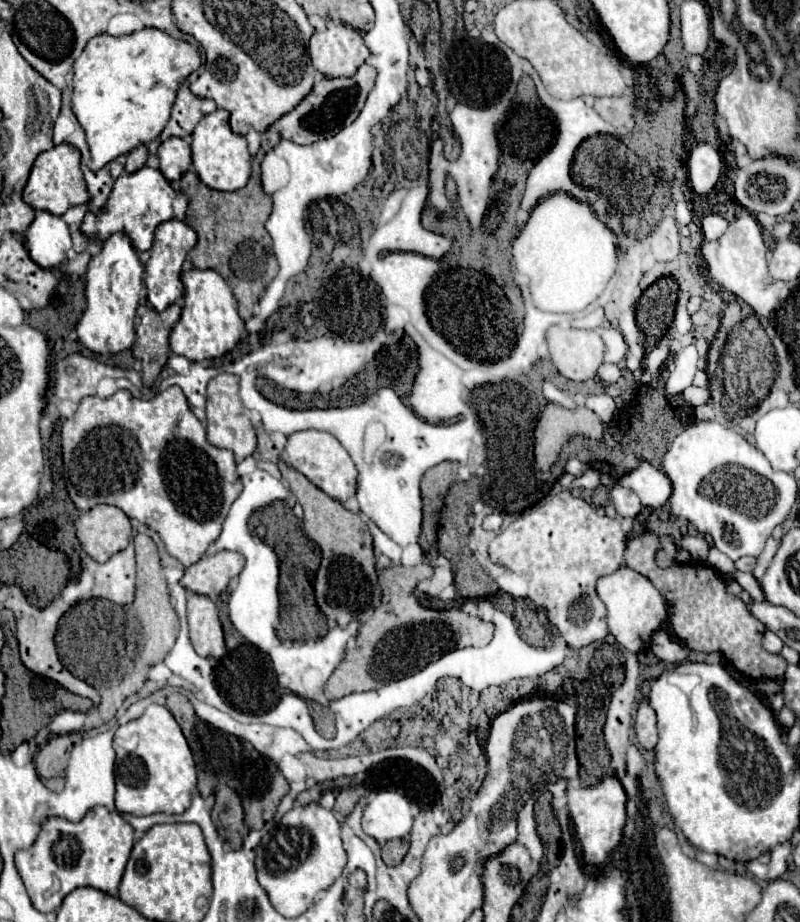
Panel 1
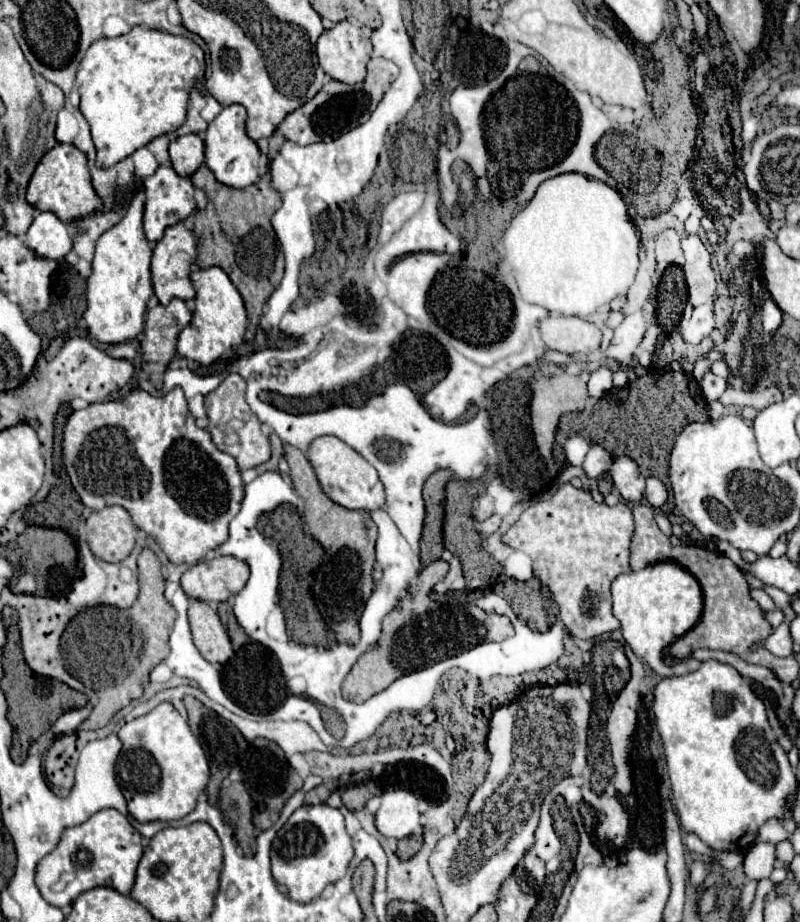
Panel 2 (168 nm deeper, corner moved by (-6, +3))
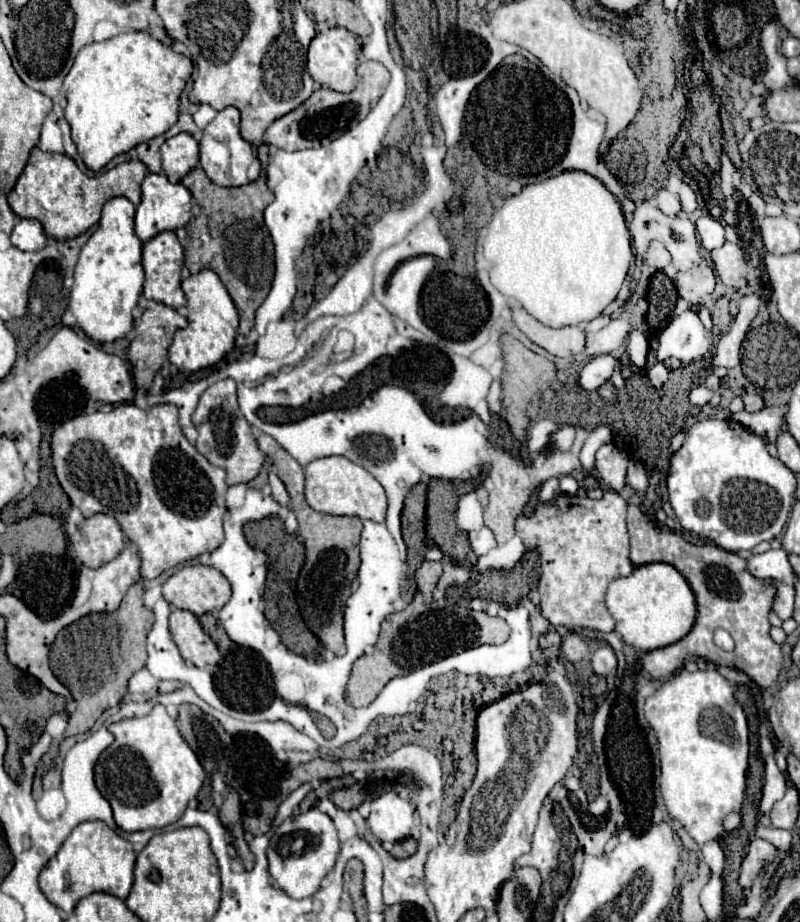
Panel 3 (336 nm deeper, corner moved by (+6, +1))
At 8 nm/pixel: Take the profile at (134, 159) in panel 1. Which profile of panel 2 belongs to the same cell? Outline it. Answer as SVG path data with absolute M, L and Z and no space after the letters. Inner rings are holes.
M136 191L126 215L120 223L108 229L96 241L96 253L92 261L92 275L88 277L86 299L88 307L84 311L84 319L88 323L88 331L100 343L124 343L144 329L146 303L152 295L152 277L150 277L150 257L152 245L148 243L142 231L142 213L144 213L144 193Z

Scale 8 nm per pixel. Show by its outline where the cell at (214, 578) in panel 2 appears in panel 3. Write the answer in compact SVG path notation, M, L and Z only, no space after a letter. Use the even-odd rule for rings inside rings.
M210 565L184 567L164 583L164 599L194 615L222 609L230 595L232 587L228 585L228 579Z

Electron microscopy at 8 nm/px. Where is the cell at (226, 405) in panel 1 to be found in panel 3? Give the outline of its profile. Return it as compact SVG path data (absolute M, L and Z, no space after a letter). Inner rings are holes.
M222 379L214 385L210 385L200 401L198 407L192 415L192 423L198 429L198 439L196 439L196 449L212 463L222 469L226 469L226 483L236 485L236 483L248 483L254 479L264 463L264 455L258 449L258 443L250 431L248 421L238 409L236 403L236 383L232 379Z

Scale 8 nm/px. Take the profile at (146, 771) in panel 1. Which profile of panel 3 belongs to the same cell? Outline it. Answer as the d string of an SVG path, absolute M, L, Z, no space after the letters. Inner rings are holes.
M156 705L144 717L112 723L108 729L114 735L114 743L100 755L94 773L96 773L96 787L112 805L116 825L122 831L142 831L142 829L160 829L178 821L188 801L194 799L202 787L204 769L196 753L180 735L176 721L166 713L164 705Z

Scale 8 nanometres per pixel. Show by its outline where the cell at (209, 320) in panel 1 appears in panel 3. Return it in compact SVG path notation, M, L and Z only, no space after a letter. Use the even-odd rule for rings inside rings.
M202 269L200 273L184 279L182 289L190 305L188 327L182 331L176 331L168 357L170 357L170 363L176 365L180 371L198 371L218 363L234 347L234 337L238 329L238 311L228 291L224 289L222 281L218 279L218 275L210 269Z

